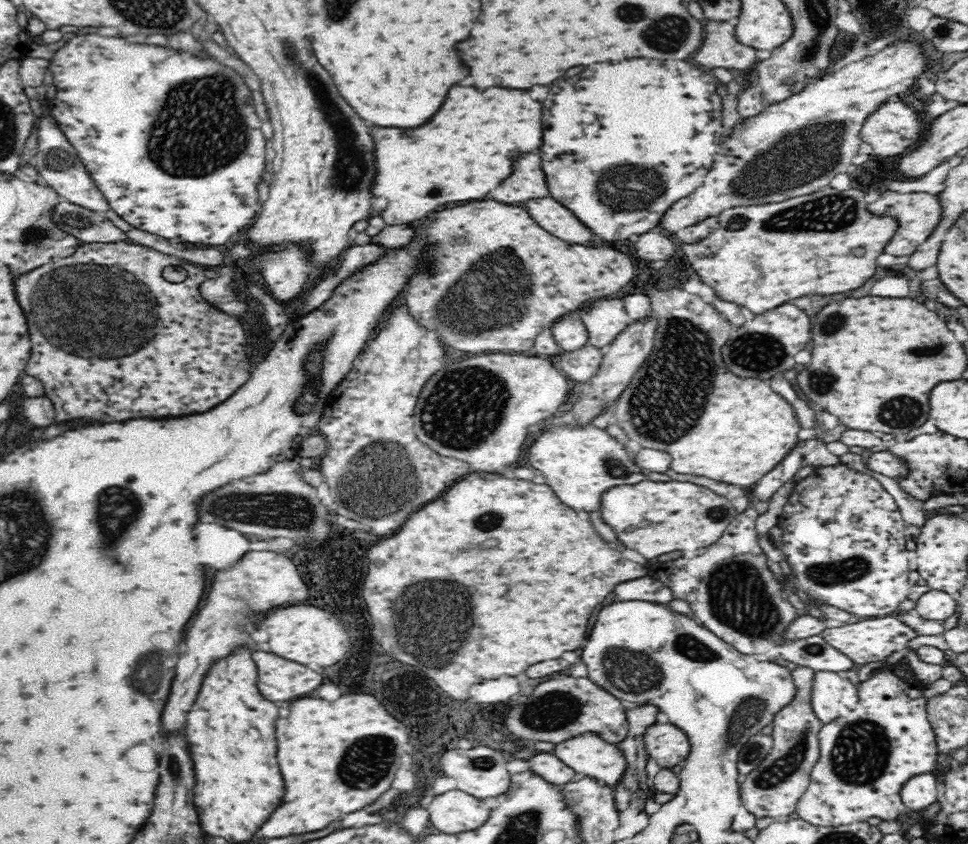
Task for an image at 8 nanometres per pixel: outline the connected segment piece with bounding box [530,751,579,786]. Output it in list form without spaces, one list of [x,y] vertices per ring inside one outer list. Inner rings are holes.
[[[553,751],[537,752],[537,755],[534,755],[530,760],[533,760],[532,771],[536,771],[544,779],[554,784],[562,786],[579,777],[576,770],[562,762]]]

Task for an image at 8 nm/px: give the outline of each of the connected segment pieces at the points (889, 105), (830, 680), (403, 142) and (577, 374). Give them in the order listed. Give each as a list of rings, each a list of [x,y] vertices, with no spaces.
[[[883,102],[866,117],[861,128],[861,139],[872,146],[878,156],[900,156],[908,149],[914,148],[924,136],[928,123],[922,121],[920,113],[912,111],[904,102]]]
[[[816,672],[811,692],[814,715],[825,725],[848,714],[858,702],[856,686],[840,673]]]
[[[454,86],[454,88],[448,90],[448,96],[442,102],[442,108],[438,108],[438,112],[428,122],[424,122],[422,126],[418,126],[418,128],[382,128],[382,126],[372,126],[370,128],[370,136],[372,136],[372,142],[374,142],[374,168],[376,168],[374,182],[370,186],[370,194],[372,194],[372,198],[386,198],[388,200],[388,206],[382,210],[384,223],[404,224],[404,222],[414,222],[414,220],[420,220],[420,218],[428,216],[428,212],[438,210],[446,202],[464,202],[464,200],[480,200],[480,198],[484,198],[504,176],[510,174],[510,164],[512,164],[512,160],[516,160],[516,156],[510,156],[510,154],[530,152],[532,148],[538,148],[542,144],[542,106],[538,102],[530,100],[528,92],[504,90],[504,88],[488,88],[484,94],[478,94],[474,88]]]
[[[586,343],[582,348],[570,352],[562,352],[560,354],[560,366],[566,371],[567,376],[573,380],[575,387],[577,382],[584,383],[589,381],[597,373],[597,370],[602,366],[604,354],[604,348]]]

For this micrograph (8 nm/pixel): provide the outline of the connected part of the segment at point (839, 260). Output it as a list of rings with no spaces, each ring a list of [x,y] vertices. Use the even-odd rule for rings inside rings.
[[[824,187],[777,204],[730,208],[720,214],[719,226],[710,236],[697,243],[682,243],[680,248],[702,284],[712,288],[715,298],[747,308],[751,316],[776,308],[802,294],[834,294],[852,290],[862,286],[874,274],[876,256],[882,254],[894,228],[898,228],[894,219],[870,216],[868,210],[864,210],[864,202],[860,202],[862,194],[854,188],[838,192]]]

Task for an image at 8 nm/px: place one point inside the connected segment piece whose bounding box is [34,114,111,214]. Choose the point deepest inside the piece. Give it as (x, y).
(58, 165)

